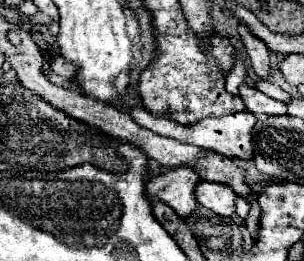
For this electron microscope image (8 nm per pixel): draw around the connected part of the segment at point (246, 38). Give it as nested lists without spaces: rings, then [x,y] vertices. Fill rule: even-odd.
[[[244,23],[240,25],[238,31],[240,31],[240,37],[244,41],[244,47],[246,47],[248,59],[252,63],[252,69],[256,71],[256,75],[260,79],[268,79],[270,71],[272,71],[270,69],[270,51],[268,51],[268,47],[258,37],[254,37]]]

